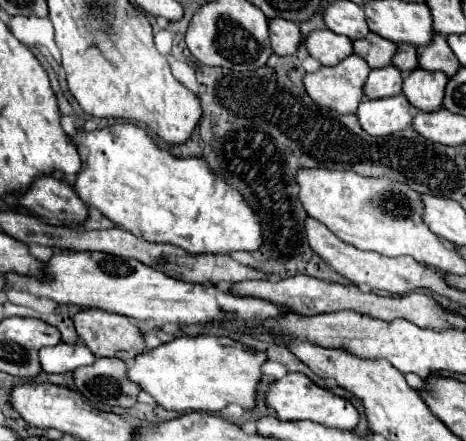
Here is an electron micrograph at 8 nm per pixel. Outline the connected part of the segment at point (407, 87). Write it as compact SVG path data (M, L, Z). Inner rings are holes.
M414 69L404 77L402 93L420 111L436 111L442 107L442 95L448 77L440 71Z

